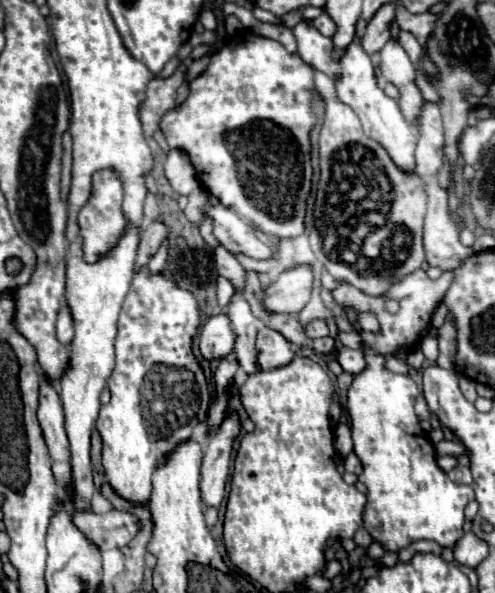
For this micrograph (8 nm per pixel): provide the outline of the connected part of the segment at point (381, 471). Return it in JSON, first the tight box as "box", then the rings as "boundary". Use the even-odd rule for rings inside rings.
{"box":[332,268,474,552],"boundary":[[[422,268],[404,276],[404,280],[392,284],[384,294],[400,302],[398,314],[384,310],[384,296],[368,296],[344,282],[338,282],[332,290],[334,300],[344,308],[350,322],[356,320],[360,312],[372,312],[380,320],[380,332],[358,332],[364,344],[366,368],[354,376],[348,388],[346,408],[352,418],[354,452],[364,466],[358,480],[368,488],[364,528],[376,542],[392,552],[402,550],[414,540],[434,540],[440,546],[452,548],[462,536],[464,506],[474,500],[472,486],[452,482],[436,462],[434,444],[420,428],[414,412],[414,400],[420,394],[418,384],[386,368],[386,356],[394,356],[398,350],[410,352],[420,344],[452,280],[454,270],[444,270],[438,280],[428,278]]]}

